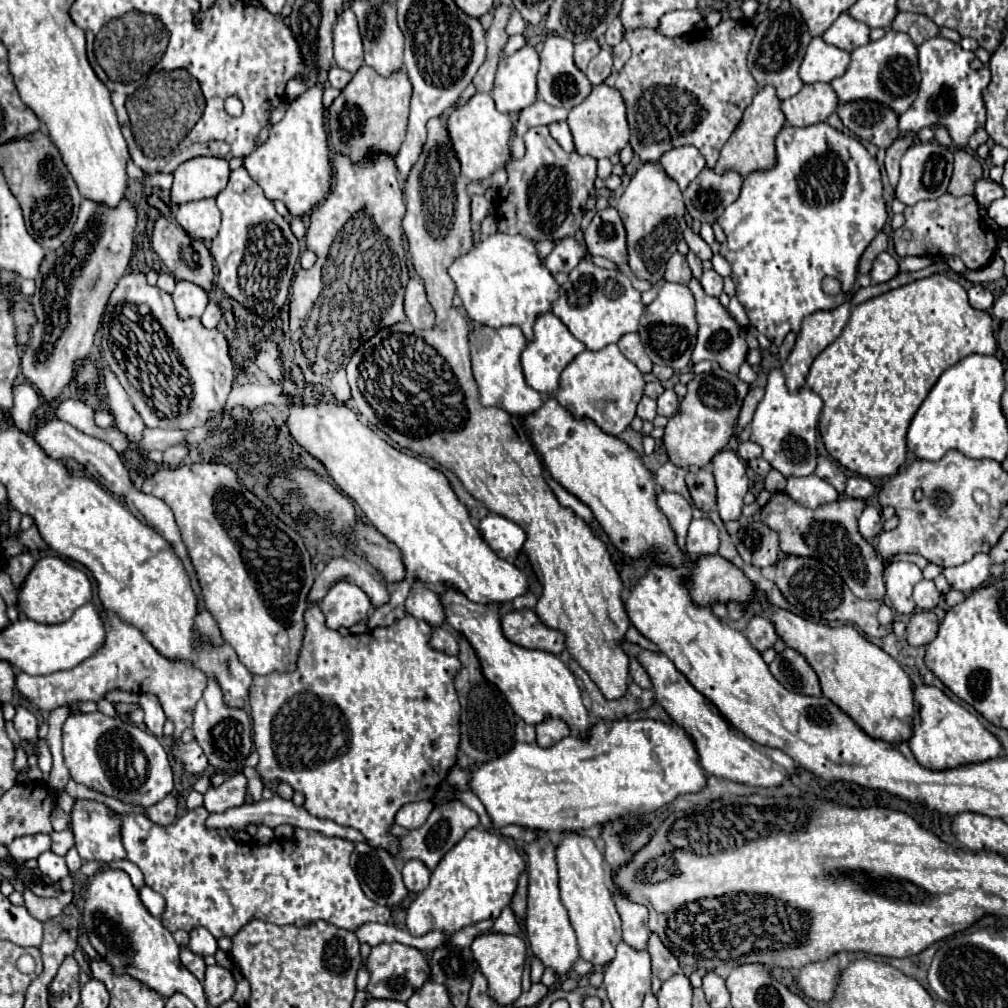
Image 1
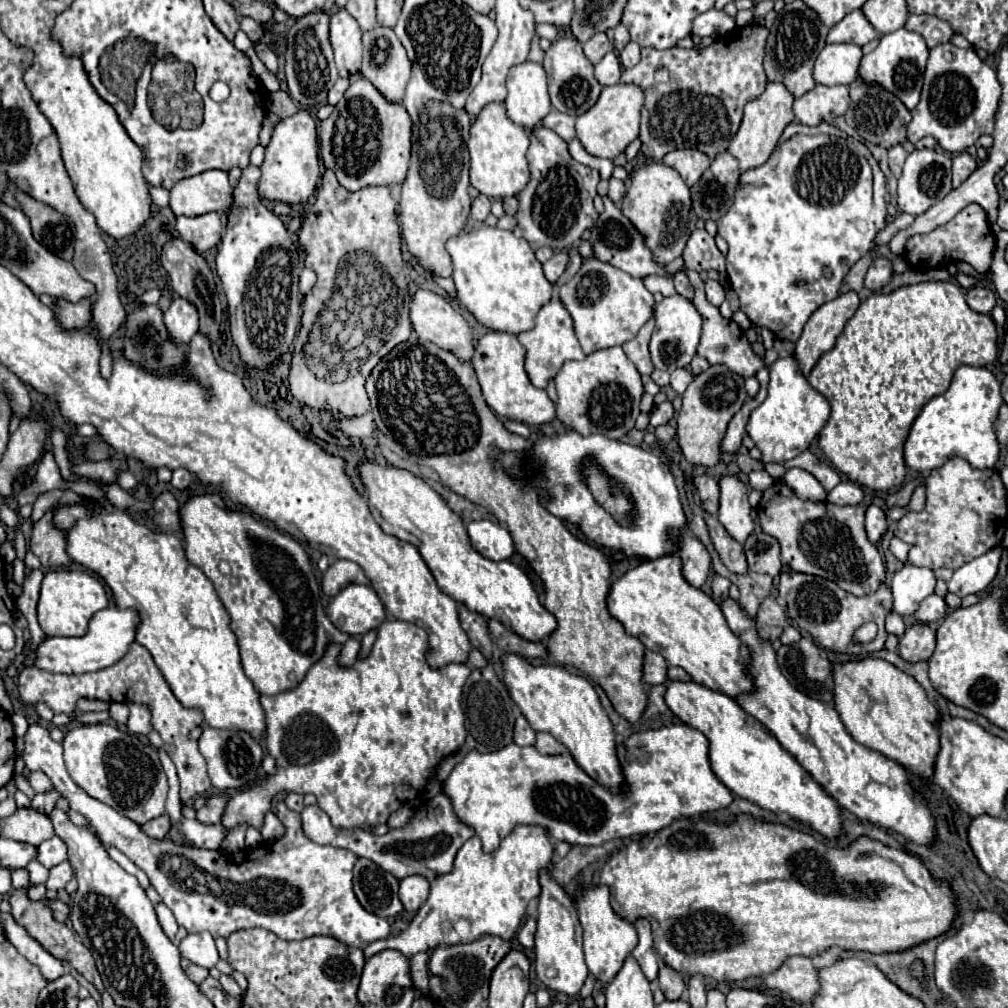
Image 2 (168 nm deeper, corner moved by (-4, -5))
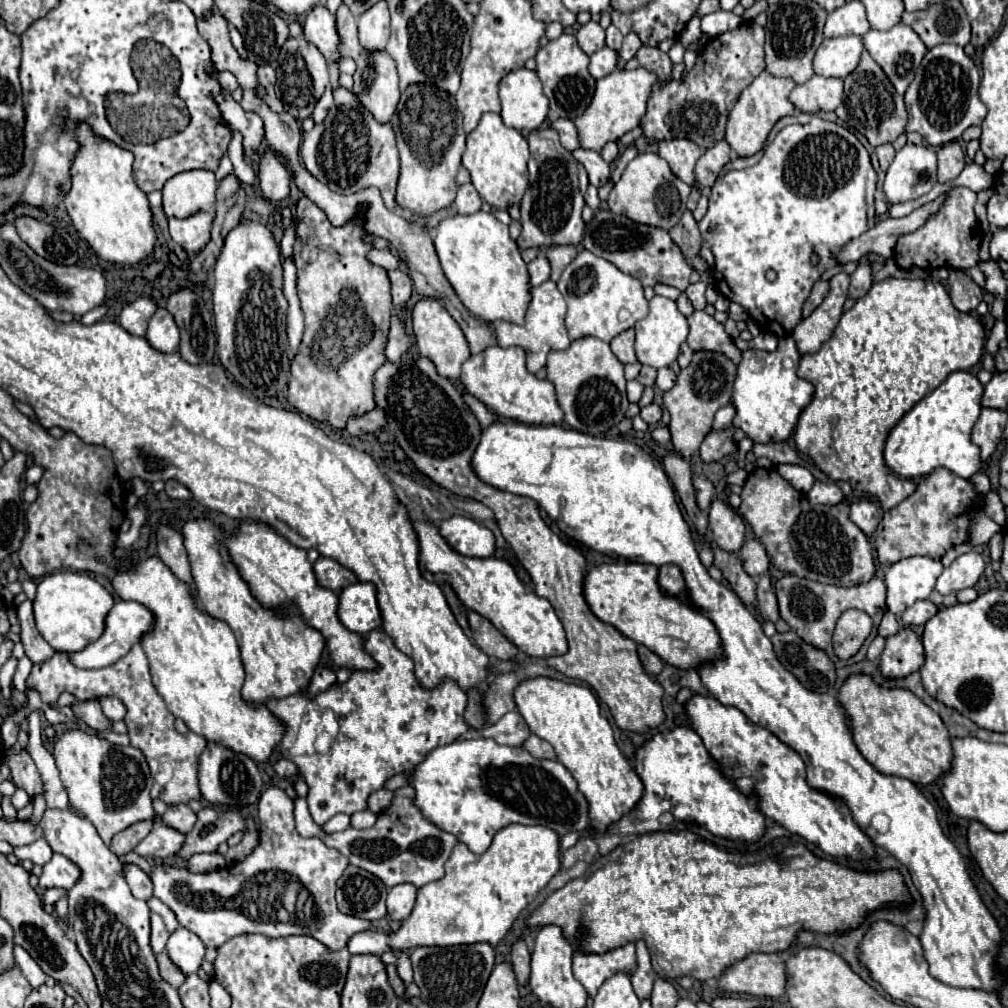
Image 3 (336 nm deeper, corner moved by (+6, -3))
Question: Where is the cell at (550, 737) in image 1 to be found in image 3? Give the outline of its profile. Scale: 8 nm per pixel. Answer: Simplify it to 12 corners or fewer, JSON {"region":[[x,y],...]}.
{"region":[[530,735],[522,747],[536,759],[556,759],[552,745]]}

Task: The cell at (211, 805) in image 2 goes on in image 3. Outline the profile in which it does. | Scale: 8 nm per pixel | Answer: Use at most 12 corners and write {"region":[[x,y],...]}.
{"region":[[170,805],[160,815],[166,827],[188,833],[196,813],[188,805]]}

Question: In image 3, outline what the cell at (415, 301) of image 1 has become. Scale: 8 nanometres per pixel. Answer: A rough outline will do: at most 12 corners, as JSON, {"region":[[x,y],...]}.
{"region":[[420,299],[412,329],[420,355],[458,379],[470,349],[438,299]]}

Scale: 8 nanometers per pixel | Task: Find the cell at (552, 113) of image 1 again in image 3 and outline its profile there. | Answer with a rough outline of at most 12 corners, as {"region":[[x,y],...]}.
{"region":[[558,119],[552,127],[568,151],[580,147],[576,125]]}

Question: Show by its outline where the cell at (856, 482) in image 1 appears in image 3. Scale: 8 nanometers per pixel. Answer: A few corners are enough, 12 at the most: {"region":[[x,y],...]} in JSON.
{"region":[[820,479],[806,493],[810,503],[838,505],[844,493],[836,483]]}

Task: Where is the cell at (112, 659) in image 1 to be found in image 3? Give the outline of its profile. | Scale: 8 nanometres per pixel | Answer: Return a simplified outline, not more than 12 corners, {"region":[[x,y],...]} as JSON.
{"region":[[140,645],[104,669],[56,653],[26,685],[44,703],[118,697],[144,753],[152,799],[202,797],[206,739],[174,729]]}

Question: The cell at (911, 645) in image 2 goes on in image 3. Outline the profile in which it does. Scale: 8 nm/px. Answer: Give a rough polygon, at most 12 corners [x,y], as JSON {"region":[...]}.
{"region":[[910,627],[886,637],[884,679],[918,671],[924,647]]}

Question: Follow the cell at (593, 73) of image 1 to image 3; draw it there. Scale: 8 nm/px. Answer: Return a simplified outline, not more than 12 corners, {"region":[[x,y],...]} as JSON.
{"region":[[602,47],[590,57],[588,71],[594,79],[616,69],[618,53]]}

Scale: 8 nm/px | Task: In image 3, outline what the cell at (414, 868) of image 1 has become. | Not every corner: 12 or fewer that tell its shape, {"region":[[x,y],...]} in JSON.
{"region":[[402,883],[388,889],[388,915],[404,921],[412,913],[416,887]]}

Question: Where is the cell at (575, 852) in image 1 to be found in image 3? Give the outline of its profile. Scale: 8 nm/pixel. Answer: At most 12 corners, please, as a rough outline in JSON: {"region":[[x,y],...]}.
{"region":[[636,947],[574,951],[574,977],[590,997],[616,973],[632,975]]}

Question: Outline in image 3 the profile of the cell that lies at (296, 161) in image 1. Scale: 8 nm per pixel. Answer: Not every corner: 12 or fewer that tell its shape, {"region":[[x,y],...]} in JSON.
{"region":[[272,151],[262,157],[258,179],[268,201],[288,197],[292,175]]}

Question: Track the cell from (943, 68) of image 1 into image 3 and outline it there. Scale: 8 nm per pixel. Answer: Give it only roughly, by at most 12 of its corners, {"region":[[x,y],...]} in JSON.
{"region":[[958,45],[928,49],[904,99],[932,147],[980,125],[980,71]]}

